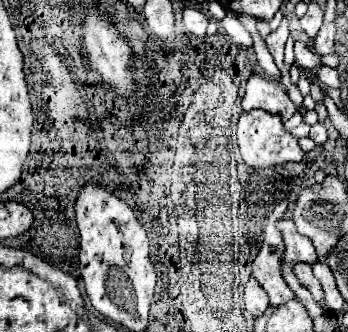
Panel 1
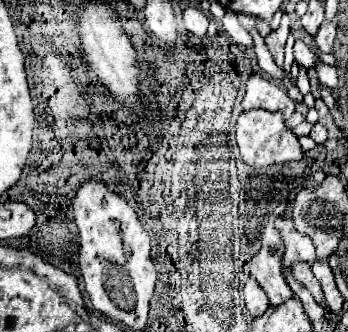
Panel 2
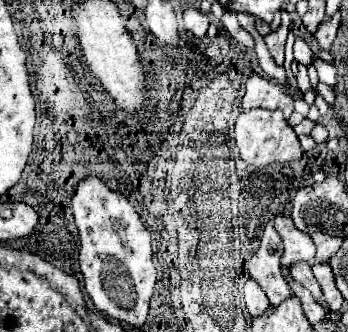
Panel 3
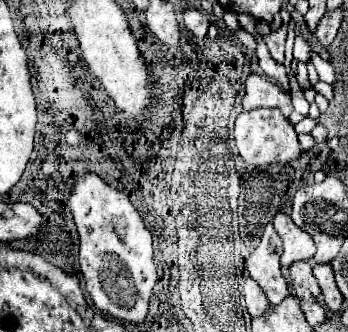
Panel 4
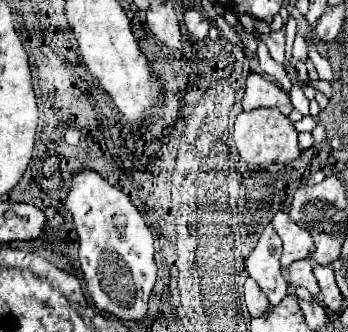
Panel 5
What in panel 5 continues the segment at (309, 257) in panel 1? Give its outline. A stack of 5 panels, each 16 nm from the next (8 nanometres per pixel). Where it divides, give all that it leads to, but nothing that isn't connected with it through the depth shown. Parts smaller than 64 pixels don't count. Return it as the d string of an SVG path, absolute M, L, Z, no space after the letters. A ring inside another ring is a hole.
M276 212L272 226L276 234L284 242L284 252L282 252L282 268L286 270L292 262L308 258L314 252L314 242L306 230L302 230L298 224L290 220L286 212Z

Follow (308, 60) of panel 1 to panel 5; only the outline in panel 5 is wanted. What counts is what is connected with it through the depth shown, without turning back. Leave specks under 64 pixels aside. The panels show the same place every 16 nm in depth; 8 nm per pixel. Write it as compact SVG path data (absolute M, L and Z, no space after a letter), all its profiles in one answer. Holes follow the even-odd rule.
M298 32L296 34L296 40L294 40L294 46L292 46L292 56L298 60L306 60L308 58L308 50L306 50L306 42L304 42L304 36Z

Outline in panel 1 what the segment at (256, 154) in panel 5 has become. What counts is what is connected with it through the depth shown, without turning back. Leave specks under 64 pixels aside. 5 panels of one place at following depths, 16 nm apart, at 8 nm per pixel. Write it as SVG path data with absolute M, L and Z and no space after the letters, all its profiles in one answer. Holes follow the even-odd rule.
M262 110L244 112L238 118L238 146L240 146L242 160L252 168L266 168L266 166L284 164L284 162L300 162L304 158L304 152L298 140L284 128L284 122L280 122L280 116L262 112Z

